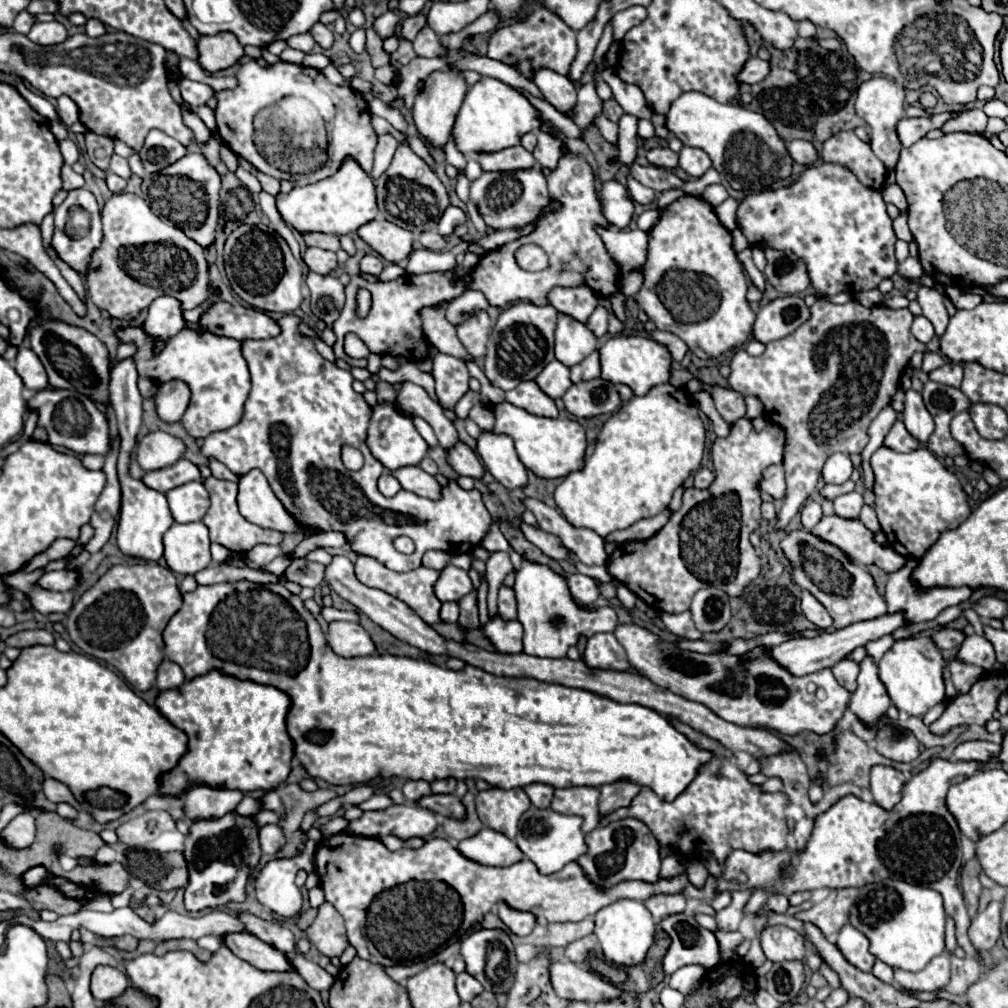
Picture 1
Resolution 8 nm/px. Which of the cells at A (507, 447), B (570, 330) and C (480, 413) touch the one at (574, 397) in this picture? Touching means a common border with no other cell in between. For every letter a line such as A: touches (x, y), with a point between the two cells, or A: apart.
A: apart
B: apart
C: apart

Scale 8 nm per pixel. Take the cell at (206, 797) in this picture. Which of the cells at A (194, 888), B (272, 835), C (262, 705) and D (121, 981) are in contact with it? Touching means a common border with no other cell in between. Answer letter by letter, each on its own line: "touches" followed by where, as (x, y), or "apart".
A: touches (213, 818)
B: apart
C: touches (213, 787)
D: apart

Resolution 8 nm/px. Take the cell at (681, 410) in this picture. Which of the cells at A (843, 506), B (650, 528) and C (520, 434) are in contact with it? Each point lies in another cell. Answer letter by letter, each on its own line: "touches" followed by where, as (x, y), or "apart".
A: apart
B: touches (636, 522)
C: touches (575, 471)

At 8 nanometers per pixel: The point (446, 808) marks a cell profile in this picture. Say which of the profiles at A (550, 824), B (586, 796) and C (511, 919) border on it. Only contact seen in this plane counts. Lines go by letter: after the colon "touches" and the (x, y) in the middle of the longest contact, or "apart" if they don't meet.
A: apart
B: apart
C: apart

